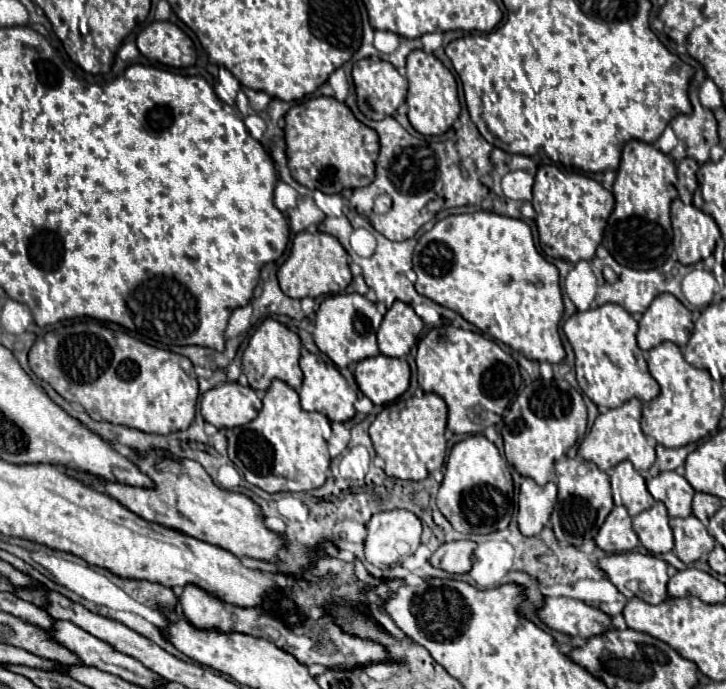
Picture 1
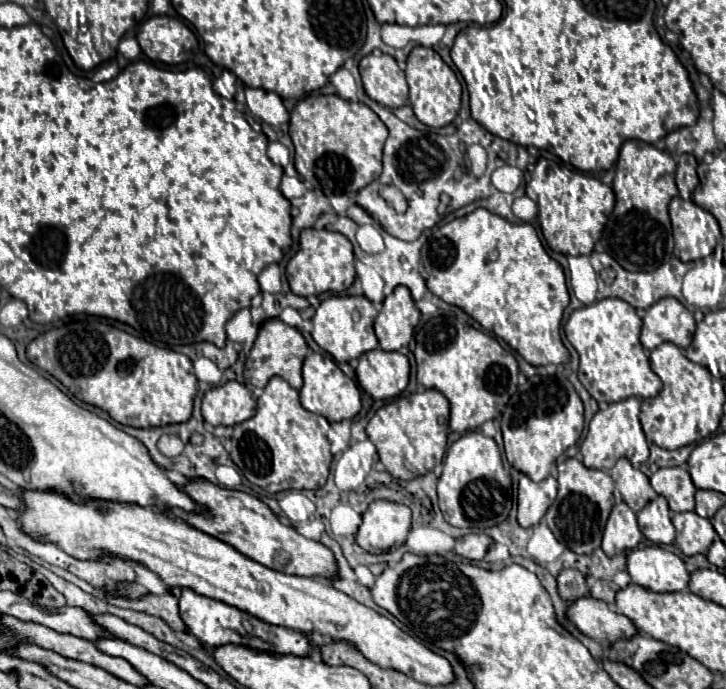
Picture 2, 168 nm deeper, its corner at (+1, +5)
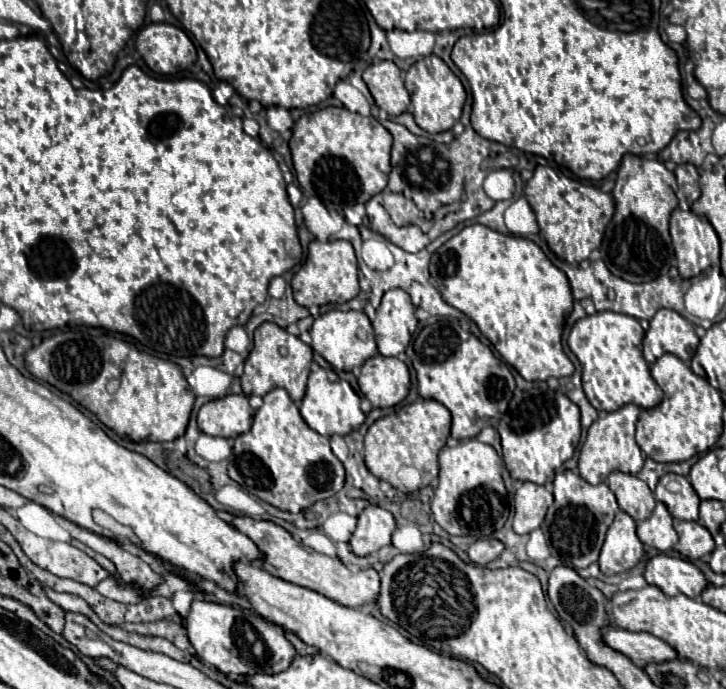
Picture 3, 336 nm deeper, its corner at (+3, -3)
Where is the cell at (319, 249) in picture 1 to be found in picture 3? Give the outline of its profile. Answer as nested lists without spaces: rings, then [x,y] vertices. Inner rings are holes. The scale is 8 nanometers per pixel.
[[[312,240],[306,262],[292,278],[292,290],[294,290],[294,300],[304,308],[310,308],[314,304],[318,304],[318,306],[344,304],[344,302],[352,300],[354,296],[358,296],[358,292],[360,292],[358,262],[356,262],[352,244],[346,240],[332,240],[332,242]]]

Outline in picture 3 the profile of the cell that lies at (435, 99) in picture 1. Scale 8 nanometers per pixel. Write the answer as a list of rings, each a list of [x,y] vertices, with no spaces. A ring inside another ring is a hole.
[[[434,54],[420,58],[406,72],[404,84],[406,84],[406,90],[410,92],[410,98],[412,98],[414,120],[422,130],[426,130],[430,134],[446,132],[454,126],[454,122],[460,120],[462,108],[466,102],[466,90],[462,86],[460,78],[446,66],[446,62],[442,58],[438,58]]]

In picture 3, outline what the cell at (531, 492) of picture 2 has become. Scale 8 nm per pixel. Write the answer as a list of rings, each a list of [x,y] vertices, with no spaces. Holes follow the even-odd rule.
[[[524,482],[514,495],[515,514],[513,529],[516,534],[528,534],[544,522],[546,510],[553,504],[554,497],[545,486]]]

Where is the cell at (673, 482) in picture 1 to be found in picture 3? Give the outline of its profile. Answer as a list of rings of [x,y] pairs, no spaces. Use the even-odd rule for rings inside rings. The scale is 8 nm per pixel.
[[[678,474],[662,476],[654,490],[654,498],[658,502],[664,502],[668,512],[676,520],[698,520],[700,498],[694,492],[692,484],[686,480],[686,476]]]

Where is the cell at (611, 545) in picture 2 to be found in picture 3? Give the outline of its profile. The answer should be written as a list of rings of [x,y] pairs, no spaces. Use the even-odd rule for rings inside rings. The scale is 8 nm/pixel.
[[[620,510],[606,532],[606,540],[598,558],[600,570],[606,576],[614,576],[632,570],[642,556],[644,544],[636,536],[636,522]]]

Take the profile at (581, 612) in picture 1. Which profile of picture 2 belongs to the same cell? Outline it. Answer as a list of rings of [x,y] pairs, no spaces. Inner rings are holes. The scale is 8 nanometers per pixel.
[[[592,596],[574,600],[566,610],[566,620],[582,634],[592,640],[606,640],[606,644],[636,634],[636,626],[626,616],[614,612],[606,602]]]

